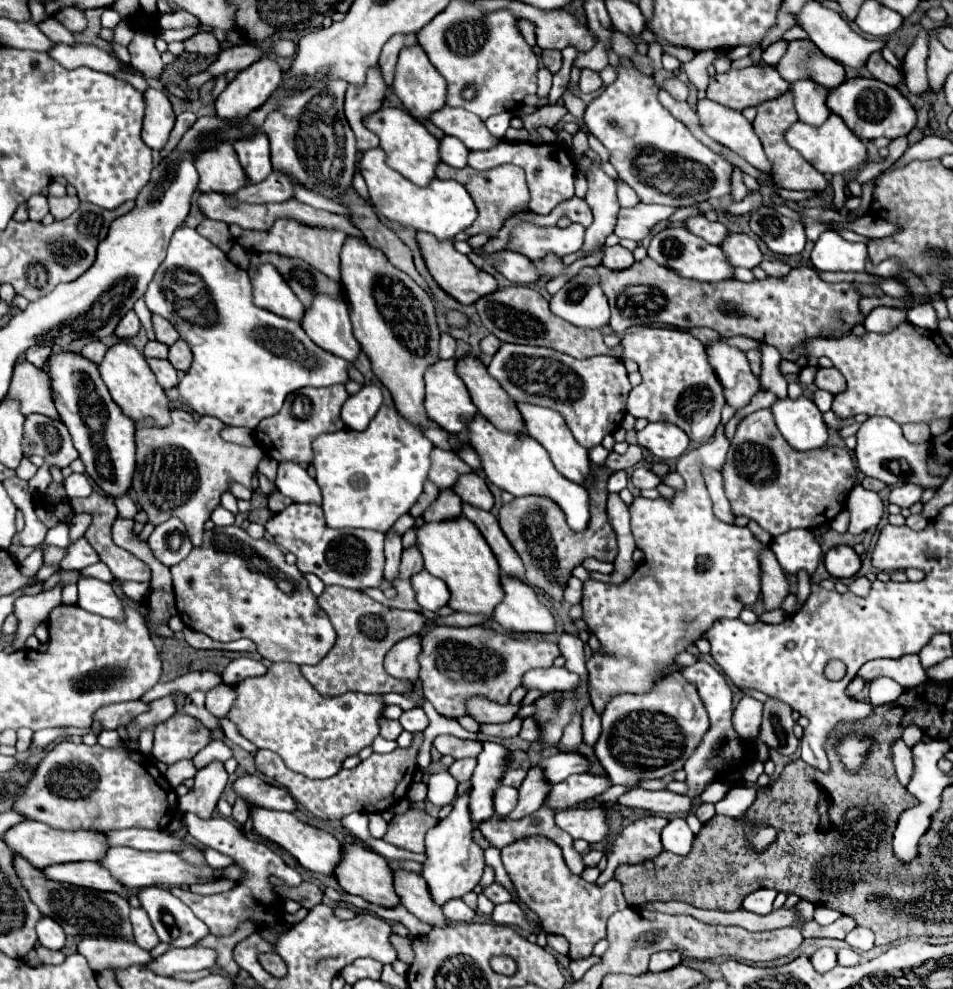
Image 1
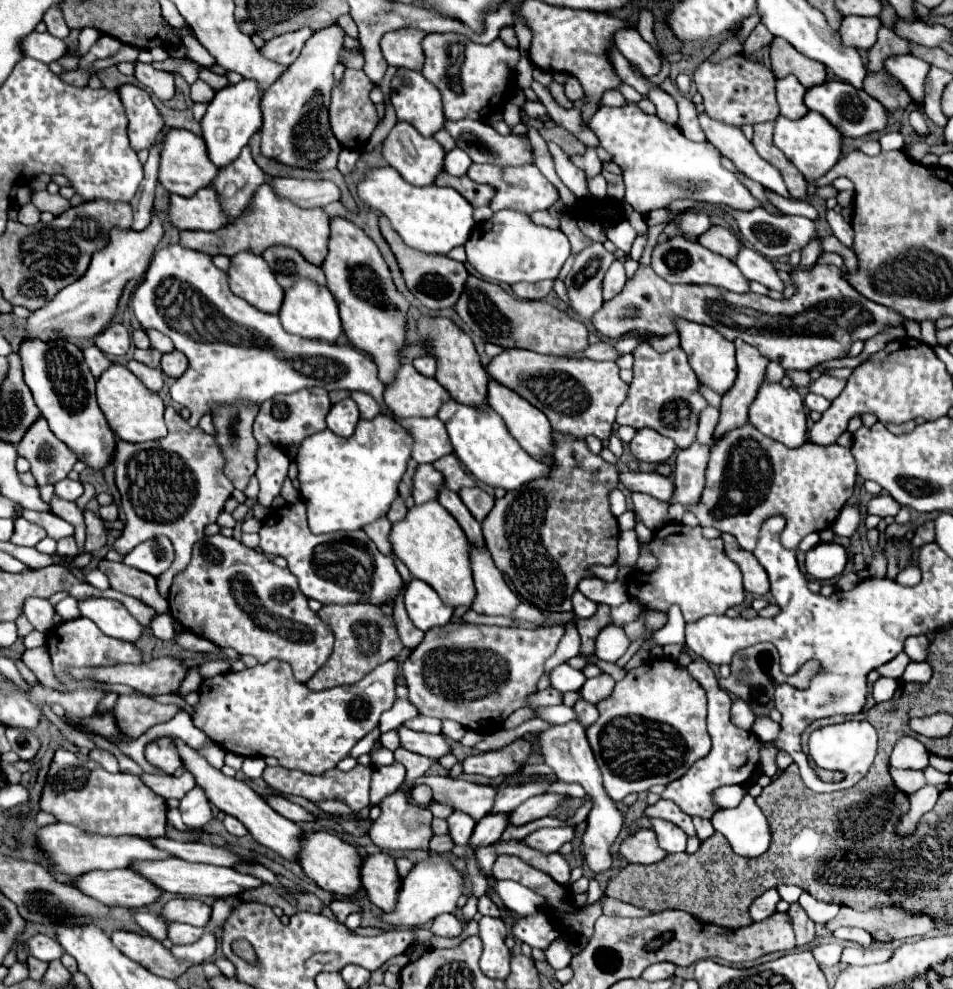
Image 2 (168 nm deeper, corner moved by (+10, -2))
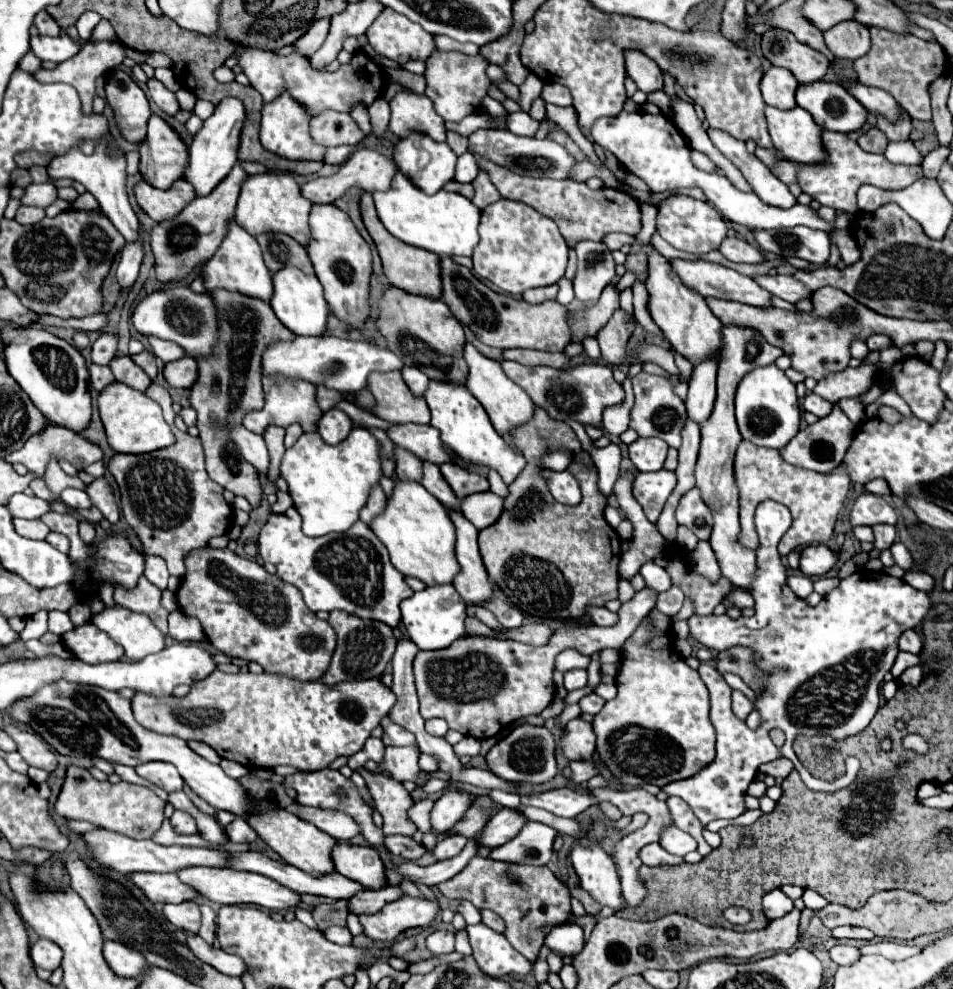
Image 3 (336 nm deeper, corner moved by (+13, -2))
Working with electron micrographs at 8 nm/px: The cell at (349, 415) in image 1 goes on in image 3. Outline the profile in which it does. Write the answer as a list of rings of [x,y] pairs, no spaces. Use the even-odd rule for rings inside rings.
[[[329,410],[329,412],[325,412],[321,416],[317,430],[319,430],[319,436],[327,444],[335,446],[335,444],[339,444],[341,440],[347,438],[347,434],[351,432],[351,428],[353,428],[353,422],[351,422],[351,418],[345,412],[341,412],[341,410]]]

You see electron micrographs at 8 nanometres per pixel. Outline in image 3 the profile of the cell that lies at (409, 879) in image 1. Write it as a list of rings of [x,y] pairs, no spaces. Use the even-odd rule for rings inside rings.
[[[335,844],[335,848],[331,850],[331,860],[333,860],[335,872],[351,880],[357,880],[371,890],[383,888],[385,866],[377,850],[373,850],[371,846]]]

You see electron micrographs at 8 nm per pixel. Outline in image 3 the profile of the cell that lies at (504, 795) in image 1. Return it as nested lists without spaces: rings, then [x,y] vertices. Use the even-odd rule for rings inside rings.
[[[447,790],[431,810],[431,832],[441,834],[447,832],[469,808],[469,800],[473,800],[467,792]]]

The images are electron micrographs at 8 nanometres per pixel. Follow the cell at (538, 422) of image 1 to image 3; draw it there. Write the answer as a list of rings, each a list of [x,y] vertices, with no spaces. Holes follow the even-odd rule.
[[[465,342],[465,362],[467,362],[467,368],[469,368],[469,374],[467,374],[467,382],[465,386],[469,388],[469,392],[481,402],[481,406],[485,408],[485,412],[489,414],[491,418],[491,424],[493,428],[499,432],[499,434],[505,434],[509,432],[511,428],[519,426],[519,424],[525,424],[531,414],[533,414],[533,402],[531,398],[527,396],[527,392],[517,386],[515,382],[511,382],[503,370],[501,370],[501,364],[495,362],[495,360],[489,360],[485,358],[471,342]]]

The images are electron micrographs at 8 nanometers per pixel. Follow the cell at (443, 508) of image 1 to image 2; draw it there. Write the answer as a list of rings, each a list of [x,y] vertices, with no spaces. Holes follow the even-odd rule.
[[[420,464],[414,476],[414,502],[424,504],[438,500],[438,490],[442,486],[442,474],[430,464]]]

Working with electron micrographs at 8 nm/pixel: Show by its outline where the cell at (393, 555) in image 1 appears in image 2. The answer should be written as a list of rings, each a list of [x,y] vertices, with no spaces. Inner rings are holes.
[[[380,518],[372,524],[368,524],[364,528],[364,532],[370,536],[370,540],[378,546],[378,550],[384,554],[384,556],[392,556],[392,542],[390,542],[390,530],[392,530],[392,524],[388,522],[388,518]]]

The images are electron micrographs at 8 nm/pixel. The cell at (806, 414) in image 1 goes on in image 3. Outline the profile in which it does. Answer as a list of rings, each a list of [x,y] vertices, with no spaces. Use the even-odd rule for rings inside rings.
[[[773,364],[759,366],[757,370],[751,370],[745,374],[737,386],[735,392],[735,414],[737,414],[737,426],[745,440],[753,442],[755,446],[767,446],[767,448],[783,448],[787,442],[799,432],[799,402],[795,394],[795,384],[785,376],[783,370],[779,370]]]

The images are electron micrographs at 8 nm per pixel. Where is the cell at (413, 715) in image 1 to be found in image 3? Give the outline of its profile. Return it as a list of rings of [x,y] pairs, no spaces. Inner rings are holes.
[[[441,718],[427,720],[425,728],[427,728],[427,732],[429,732],[429,734],[433,734],[433,736],[445,736],[445,732],[449,730],[449,728],[447,728],[447,722],[445,722],[445,720],[441,720]]]

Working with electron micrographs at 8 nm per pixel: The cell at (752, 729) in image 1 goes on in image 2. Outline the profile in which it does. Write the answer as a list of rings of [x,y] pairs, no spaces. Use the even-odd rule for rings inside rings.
[[[736,700],[732,704],[732,712],[730,712],[730,718],[732,718],[732,724],[742,728],[742,730],[750,730],[752,724],[754,724],[754,714],[750,712],[748,704],[742,702],[742,700]]]

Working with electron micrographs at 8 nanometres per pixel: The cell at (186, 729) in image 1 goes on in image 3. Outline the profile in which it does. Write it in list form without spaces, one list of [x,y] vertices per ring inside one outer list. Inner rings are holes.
[[[145,762],[141,766],[135,768],[135,772],[145,778],[147,782],[167,790],[167,792],[175,792],[175,790],[183,790],[185,782],[179,776],[179,772],[175,770],[175,766],[167,764],[167,762]]]

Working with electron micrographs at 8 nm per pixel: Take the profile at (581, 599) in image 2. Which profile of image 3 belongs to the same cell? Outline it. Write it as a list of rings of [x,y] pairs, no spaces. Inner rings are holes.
[[[591,606],[591,608],[587,608],[587,614],[593,618],[593,622],[597,626],[615,626],[615,622],[619,620],[617,614],[609,612],[607,608],[595,608],[595,606]]]

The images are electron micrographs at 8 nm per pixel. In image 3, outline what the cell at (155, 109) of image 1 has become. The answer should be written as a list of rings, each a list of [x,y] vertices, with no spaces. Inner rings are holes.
[[[117,68],[105,74],[105,94],[113,108],[117,128],[127,142],[143,142],[147,132],[147,120],[151,116],[149,100],[143,90],[133,82],[133,78]]]

